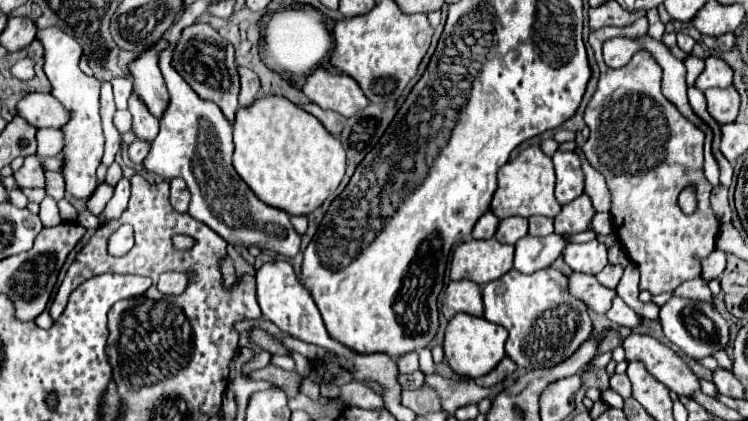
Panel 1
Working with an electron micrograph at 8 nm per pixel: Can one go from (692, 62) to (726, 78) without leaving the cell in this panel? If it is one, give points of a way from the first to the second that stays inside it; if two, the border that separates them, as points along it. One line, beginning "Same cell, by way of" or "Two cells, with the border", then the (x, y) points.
Two cells, with the border (694, 86), (696, 78), (698, 78), (699, 76), (699, 73), (702, 73), (702, 70), (705, 68), (705, 60)

